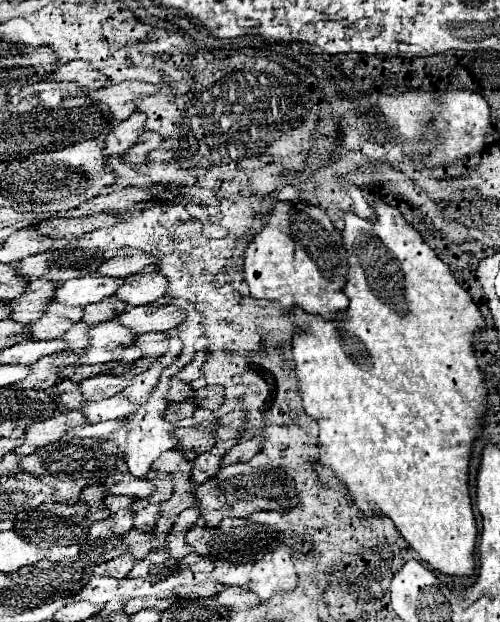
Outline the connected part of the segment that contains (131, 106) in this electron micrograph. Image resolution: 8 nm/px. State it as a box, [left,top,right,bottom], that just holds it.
[90,82,160,120]

